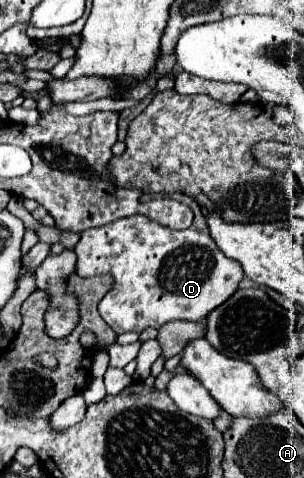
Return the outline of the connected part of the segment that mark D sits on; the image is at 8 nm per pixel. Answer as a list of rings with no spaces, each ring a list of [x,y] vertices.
[[[184,193],[166,197],[192,209],[194,221],[188,229],[176,231],[144,215],[132,215],[82,231],[74,247],[78,255],[76,273],[80,277],[110,275],[114,279],[112,289],[98,303],[98,313],[116,335],[126,331],[140,333],[146,327],[158,329],[168,321],[202,321],[238,289],[244,277],[240,265],[224,257],[212,241],[200,205]]]

